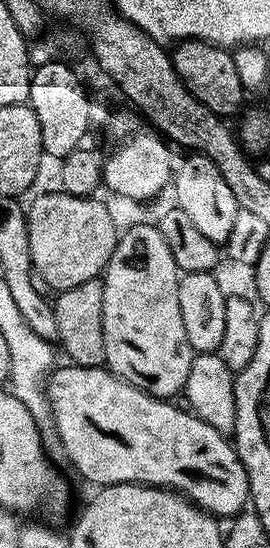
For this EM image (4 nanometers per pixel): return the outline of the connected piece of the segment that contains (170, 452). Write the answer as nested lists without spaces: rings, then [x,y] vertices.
[[[70,363],[68,367],[58,367],[48,377],[49,411],[52,427],[57,427],[61,438],[61,446],[83,479],[90,480],[93,486],[152,484],[158,488],[171,488],[218,518],[232,518],[250,503],[247,470],[237,456],[236,447],[230,441],[228,444],[222,433],[207,426],[207,422],[190,414],[184,407],[176,408],[173,405],[176,403],[148,396],[126,380],[114,376],[104,366],[83,368]]]

